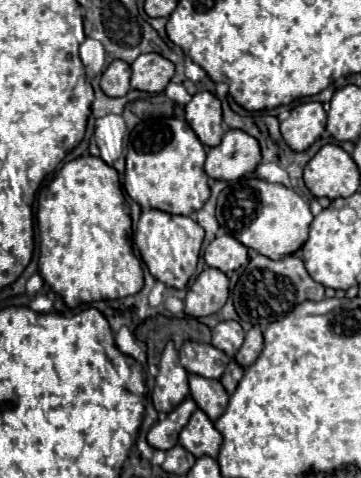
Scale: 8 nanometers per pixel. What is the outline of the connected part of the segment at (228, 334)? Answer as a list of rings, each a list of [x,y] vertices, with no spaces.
[[[224,320],[212,330],[212,344],[226,352],[230,358],[240,350],[244,342],[244,330],[236,320]]]

